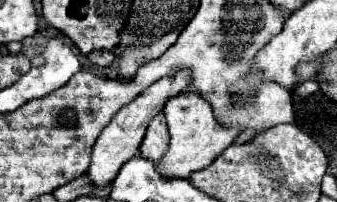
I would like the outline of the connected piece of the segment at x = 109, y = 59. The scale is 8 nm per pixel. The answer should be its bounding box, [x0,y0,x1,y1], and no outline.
[87,49,115,67]

